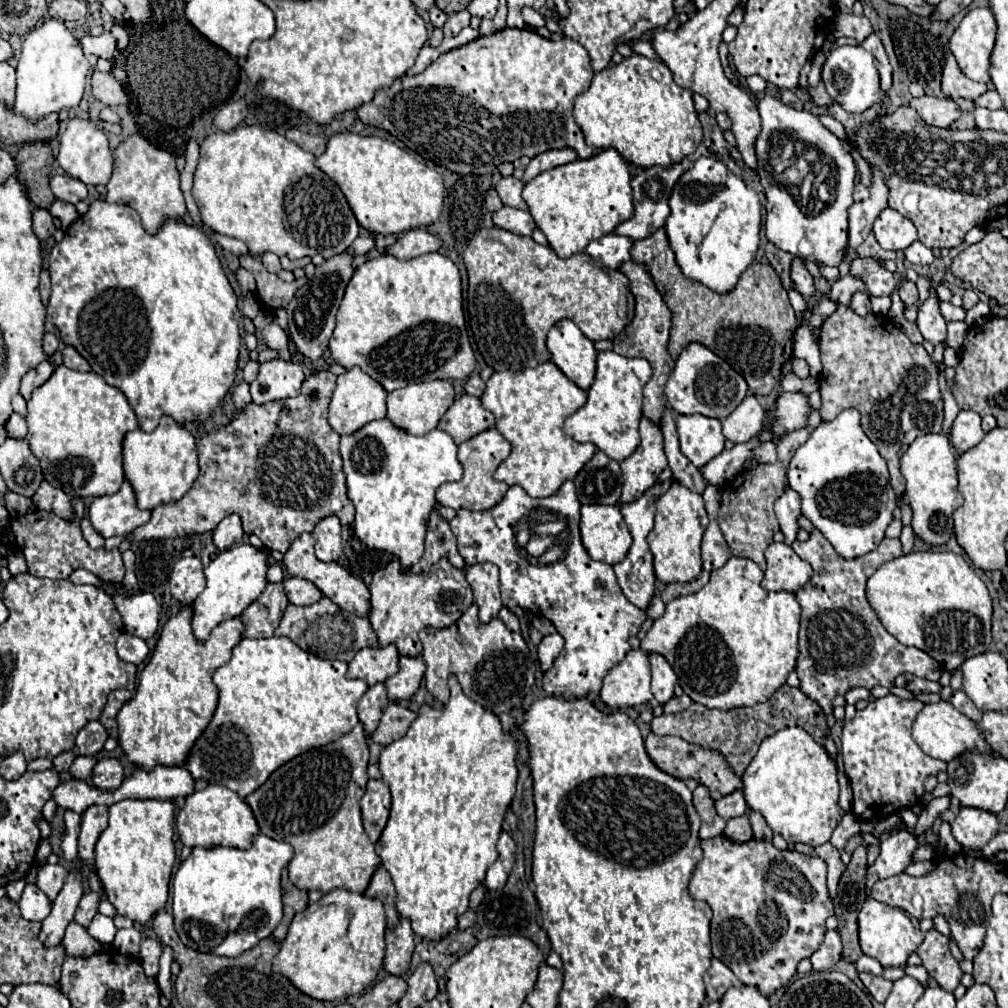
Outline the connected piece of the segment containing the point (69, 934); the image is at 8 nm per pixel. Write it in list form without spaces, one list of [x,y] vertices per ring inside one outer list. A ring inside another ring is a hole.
[[[71,922],[67,926],[61,946],[65,948],[67,956],[93,956],[95,952],[103,950],[103,946],[77,922]]]

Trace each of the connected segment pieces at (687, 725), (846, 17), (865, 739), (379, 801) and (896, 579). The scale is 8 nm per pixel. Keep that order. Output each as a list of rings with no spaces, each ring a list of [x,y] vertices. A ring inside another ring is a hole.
[[[781,686],[767,702],[757,704],[755,708],[733,708],[733,710],[711,710],[703,704],[691,704],[687,710],[679,712],[679,714],[661,714],[657,718],[653,718],[651,722],[651,732],[655,732],[657,736],[679,736],[687,742],[699,744],[701,748],[707,750],[715,750],[719,754],[725,756],[725,760],[729,762],[729,766],[733,768],[733,772],[737,776],[741,776],[747,768],[747,764],[753,760],[753,756],[757,754],[759,744],[769,738],[771,734],[779,732],[781,728],[787,726],[799,726],[803,730],[807,730],[815,742],[825,744],[825,738],[829,736],[829,726],[825,720],[823,710],[819,708],[819,704],[815,704],[811,698],[807,698],[799,688],[791,688],[791,686]]]
[[[837,14],[833,20],[833,36],[849,36],[855,38],[859,44],[873,32],[871,22],[865,16],[855,16],[855,14]]]
[[[887,694],[887,696],[871,702],[867,708],[857,710],[857,714],[851,722],[845,722],[841,754],[843,754],[843,762],[845,762],[845,772],[847,772],[851,788],[853,788],[853,814],[857,816],[857,820],[881,820],[889,814],[899,812],[901,808],[911,808],[911,806],[919,804],[919,800],[923,800],[923,794],[925,794],[925,790],[923,790],[925,778],[937,776],[941,770],[947,768],[947,764],[943,760],[935,760],[935,758],[927,756],[911,736],[911,724],[923,706],[925,704],[917,698],[905,700],[895,694]]]
[[[369,780],[365,796],[361,798],[361,816],[365,832],[371,842],[379,840],[389,818],[389,808],[391,808],[389,788],[383,784],[383,780]]]
[[[909,552],[909,554],[903,554],[903,556],[895,558],[895,560],[889,560],[889,562],[881,564],[881,566],[875,570],[875,574],[867,580],[865,594],[867,594],[867,600],[869,600],[871,608],[877,612],[881,624],[885,626],[885,630],[887,630],[889,634],[893,634],[893,636],[895,636],[901,644],[905,644],[905,646],[915,646],[915,648],[927,652],[927,654],[929,654],[931,658],[935,658],[945,670],[957,670],[967,658],[977,656],[977,654],[983,654],[983,652],[989,650],[989,644],[991,644],[991,612],[993,612],[993,610],[991,610],[989,590],[987,590],[987,586],[983,584],[983,580],[973,572],[973,568],[971,568],[961,556],[957,556],[957,554],[953,554],[953,552]]]

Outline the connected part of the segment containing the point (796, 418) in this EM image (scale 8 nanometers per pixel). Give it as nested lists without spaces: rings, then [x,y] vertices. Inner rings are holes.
[[[781,392],[775,398],[773,408],[765,412],[763,430],[769,428],[777,438],[781,438],[787,432],[805,428],[809,414],[811,414],[809,394],[805,394],[805,392]]]

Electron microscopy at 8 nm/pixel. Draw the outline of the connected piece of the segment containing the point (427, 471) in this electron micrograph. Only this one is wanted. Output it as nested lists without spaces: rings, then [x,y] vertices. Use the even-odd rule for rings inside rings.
[[[387,418],[365,424],[355,434],[341,438],[343,472],[347,476],[347,496],[355,506],[353,534],[373,550],[391,552],[399,558],[401,572],[407,572],[423,556],[423,540],[427,532],[429,516],[435,508],[435,492],[443,482],[461,480],[463,468],[457,460],[457,444],[453,438],[435,428],[425,436],[411,436],[405,430],[395,428]]]

